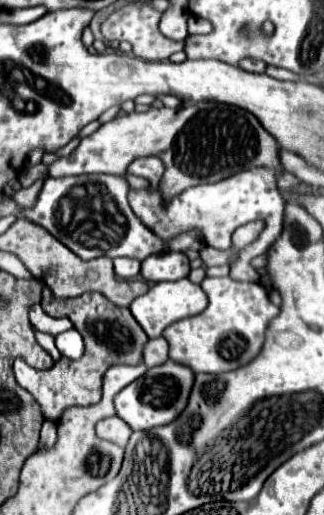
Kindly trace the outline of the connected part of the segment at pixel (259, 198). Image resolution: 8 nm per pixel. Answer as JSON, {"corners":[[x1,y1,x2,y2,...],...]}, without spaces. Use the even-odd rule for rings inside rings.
{"corners":[[252,167,252,169,244,169,240,173,234,173,234,175,222,179,218,183,190,187,190,189,182,191,180,195,172,197,166,203,162,199,160,189,150,189,150,187,144,187,140,191,130,189,128,191,128,201,130,201,132,211,138,215,138,219,142,219,142,223,146,223,146,227,154,229,154,233,160,239,174,237,174,235,178,235,182,231,188,231,188,229,200,229,204,233,208,245,216,247,216,249,230,249,230,245,232,245,230,239,232,239,232,233,236,231,236,227,240,227,248,221,262,219,266,223,266,227,264,227,262,235,258,237,258,241,254,241,250,247,246,247,240,253,240,257,238,257,238,267,240,269,238,269,238,277,236,277,238,281,252,281,252,279,258,281,260,275,252,267,252,259,266,253,284,229,286,199,278,191,276,177,278,175,272,167]]}

